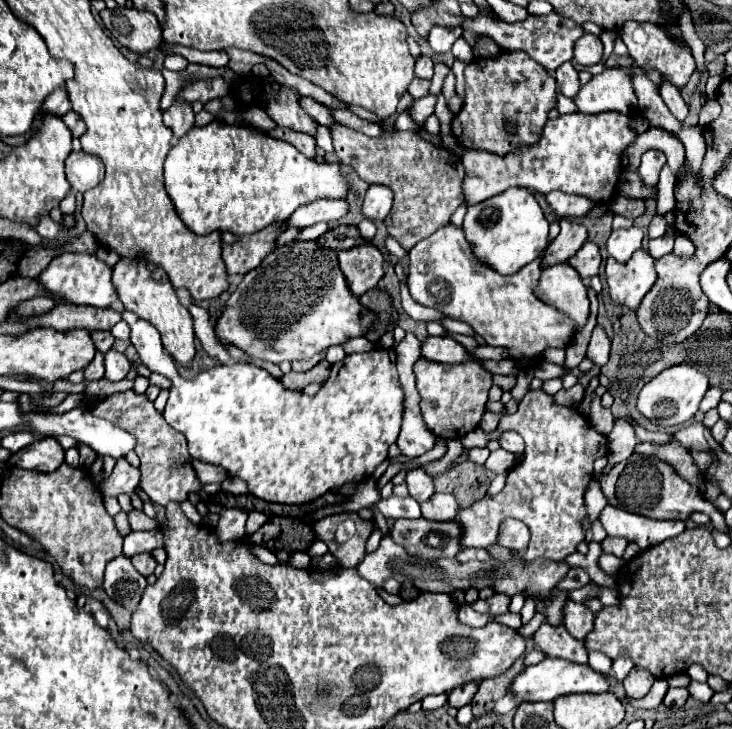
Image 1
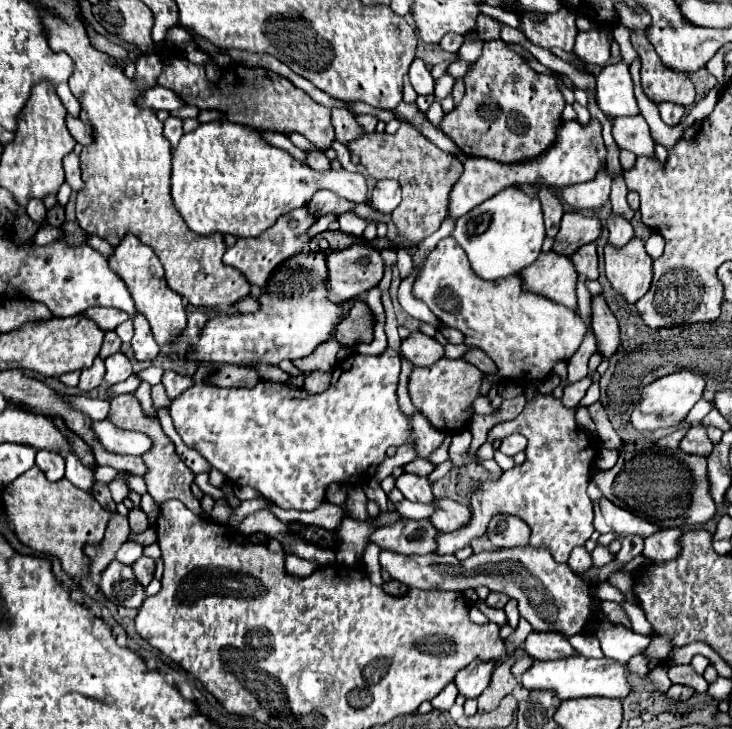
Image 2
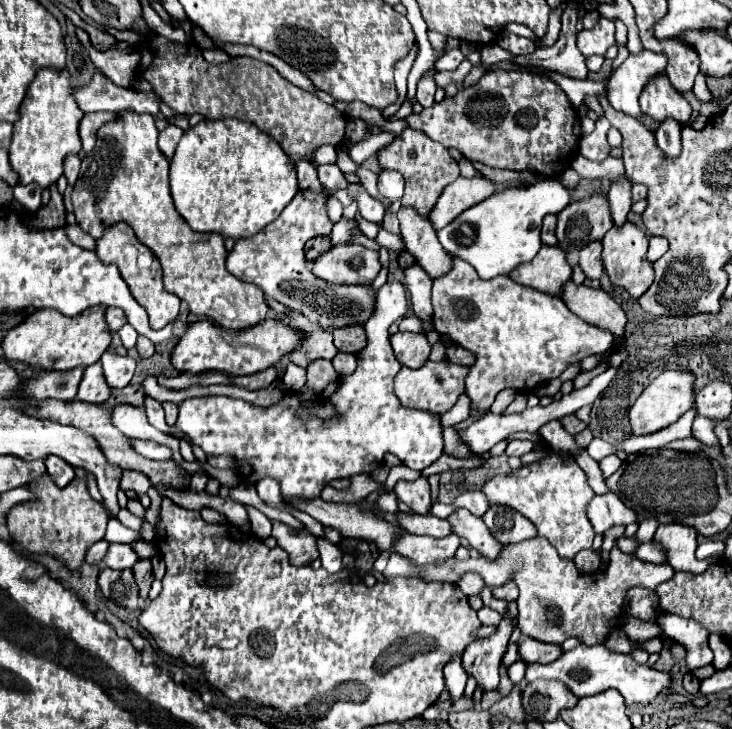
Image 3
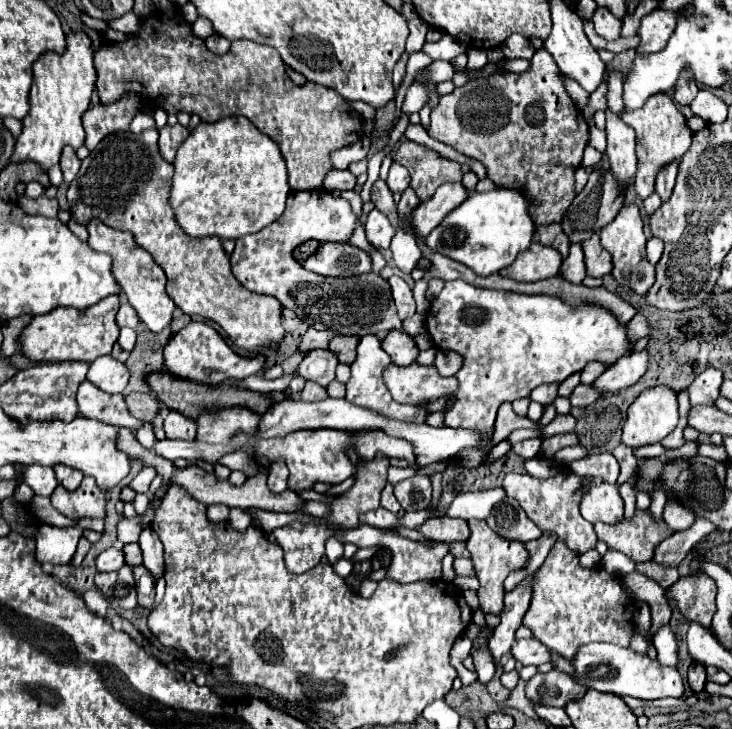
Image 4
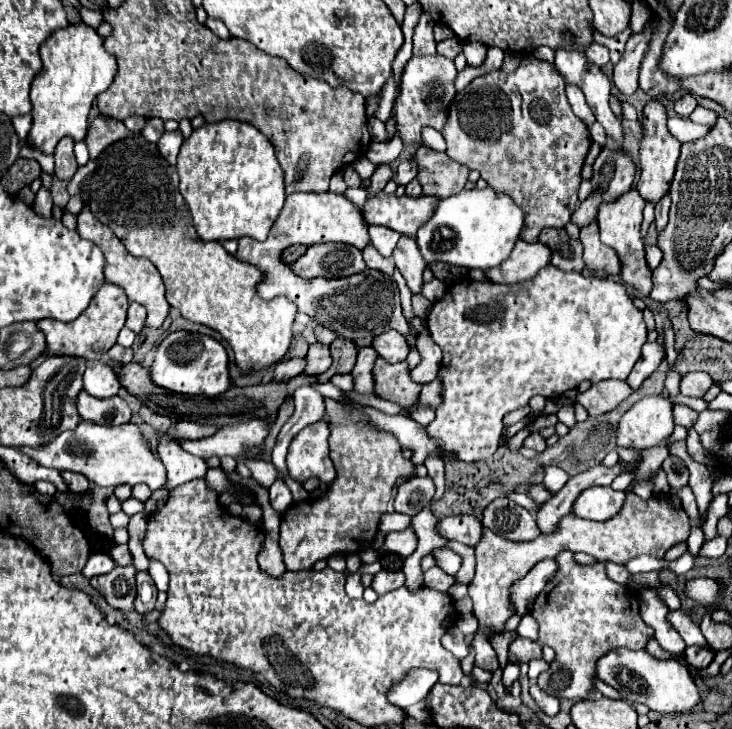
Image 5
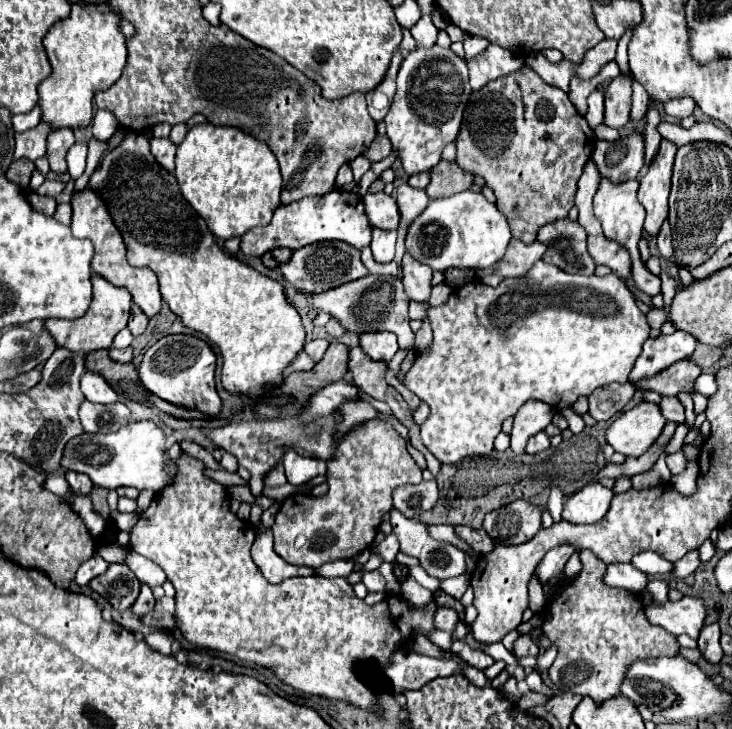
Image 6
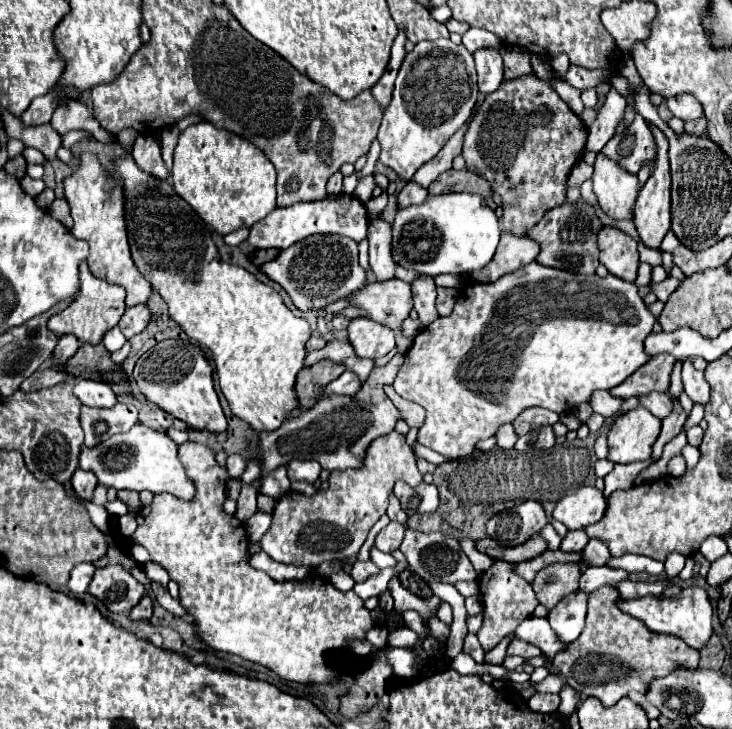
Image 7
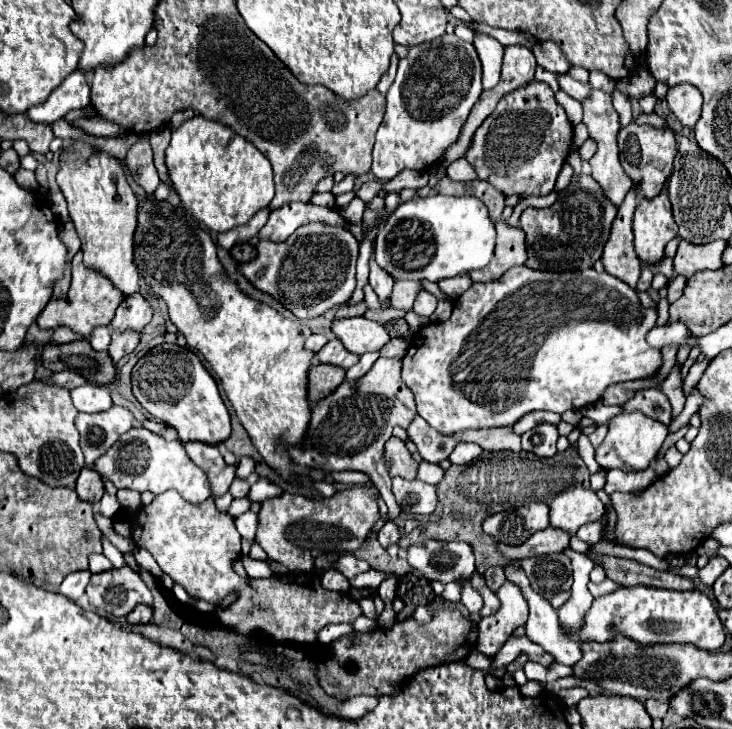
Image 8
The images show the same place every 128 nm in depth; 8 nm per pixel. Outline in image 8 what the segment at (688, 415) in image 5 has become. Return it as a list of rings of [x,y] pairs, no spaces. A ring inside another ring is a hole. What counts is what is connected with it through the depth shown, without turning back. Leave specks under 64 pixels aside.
[[[642,388],[640,392],[634,394],[634,398],[630,398],[624,406],[624,412],[642,412],[644,416],[662,422],[664,426],[670,424],[672,420],[672,406],[670,400],[658,390],[658,388]]]

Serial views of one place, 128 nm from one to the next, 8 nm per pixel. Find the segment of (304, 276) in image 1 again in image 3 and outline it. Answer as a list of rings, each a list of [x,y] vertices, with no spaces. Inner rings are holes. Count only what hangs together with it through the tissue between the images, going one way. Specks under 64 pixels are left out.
[[[274,318],[264,320],[254,328],[242,332],[228,332],[224,328],[214,326],[208,320],[200,320],[190,324],[188,330],[182,334],[182,338],[172,350],[170,362],[178,372],[200,374],[206,370],[218,370],[230,376],[250,376],[274,366],[284,354],[292,352],[300,344],[300,340],[300,332],[288,328],[284,322]]]

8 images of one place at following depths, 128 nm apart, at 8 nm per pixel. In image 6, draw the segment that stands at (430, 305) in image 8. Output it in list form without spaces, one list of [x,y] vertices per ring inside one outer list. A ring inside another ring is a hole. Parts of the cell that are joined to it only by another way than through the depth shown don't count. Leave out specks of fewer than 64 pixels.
[[[404,254],[402,270],[404,270],[402,282],[410,300],[428,302],[428,296],[432,290],[432,268],[418,264],[410,254]],[[424,316],[422,322],[424,322],[422,328],[416,332],[416,350],[418,350],[418,348],[424,350],[424,348],[428,348],[428,344],[432,342],[432,328],[430,328],[428,316]]]

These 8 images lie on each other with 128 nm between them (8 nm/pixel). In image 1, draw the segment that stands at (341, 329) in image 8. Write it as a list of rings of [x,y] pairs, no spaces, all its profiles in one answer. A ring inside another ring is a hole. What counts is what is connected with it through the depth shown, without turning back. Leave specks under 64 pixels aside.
[[[428,336],[422,346],[420,346],[422,358],[428,358],[432,362],[442,362],[442,364],[460,364],[464,360],[474,360],[468,356],[468,350],[454,342],[452,338],[446,336]]]

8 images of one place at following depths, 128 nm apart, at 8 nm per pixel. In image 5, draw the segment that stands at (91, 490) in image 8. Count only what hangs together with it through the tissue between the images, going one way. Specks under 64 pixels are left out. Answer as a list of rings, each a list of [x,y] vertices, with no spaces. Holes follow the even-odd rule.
[[[64,472],[62,478],[64,478],[64,482],[68,484],[68,488],[70,488],[72,492],[76,492],[76,494],[84,494],[84,492],[90,490],[90,482],[88,482],[86,476],[80,476],[80,474],[76,474],[76,472]]]

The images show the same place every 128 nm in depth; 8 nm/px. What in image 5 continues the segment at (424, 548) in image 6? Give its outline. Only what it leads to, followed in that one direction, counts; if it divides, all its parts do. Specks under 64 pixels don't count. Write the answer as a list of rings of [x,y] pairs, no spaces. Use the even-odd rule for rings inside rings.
[[[408,526],[406,530],[388,534],[384,540],[384,546],[386,546],[390,552],[398,554],[400,558],[408,558],[408,556],[416,550],[416,546],[418,546],[418,538],[416,538],[414,528]],[[436,548],[436,550],[432,550],[432,556],[434,556],[438,568],[442,568],[450,576],[456,576],[456,572],[462,564],[462,558],[456,552],[452,552],[450,548]]]

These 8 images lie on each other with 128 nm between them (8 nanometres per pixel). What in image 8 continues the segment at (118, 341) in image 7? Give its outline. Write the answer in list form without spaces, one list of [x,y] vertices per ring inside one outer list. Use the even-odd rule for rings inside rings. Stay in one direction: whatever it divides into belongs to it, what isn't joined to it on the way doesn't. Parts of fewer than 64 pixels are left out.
[[[100,326],[100,328],[96,328],[96,330],[92,332],[92,336],[88,336],[86,340],[92,344],[92,348],[96,348],[96,350],[106,350],[106,348],[110,346],[110,332],[108,332],[106,326]]]

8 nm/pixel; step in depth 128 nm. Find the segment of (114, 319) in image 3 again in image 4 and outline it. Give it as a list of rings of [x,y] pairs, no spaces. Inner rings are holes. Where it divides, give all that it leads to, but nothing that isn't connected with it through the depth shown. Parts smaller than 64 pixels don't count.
[[[122,298],[122,302],[120,302],[120,310],[118,310],[116,322],[118,322],[118,326],[130,326],[130,328],[134,328],[134,330],[138,328],[140,318],[138,318],[136,310],[128,304],[128,300],[126,300],[126,298]]]

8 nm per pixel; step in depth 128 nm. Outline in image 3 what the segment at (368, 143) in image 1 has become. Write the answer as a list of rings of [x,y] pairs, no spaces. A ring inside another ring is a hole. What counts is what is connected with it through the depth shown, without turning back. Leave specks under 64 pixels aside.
[[[406,128],[400,136],[392,140],[386,148],[378,150],[378,160],[384,170],[398,170],[406,180],[406,192],[402,196],[404,206],[414,206],[424,218],[428,218],[432,206],[436,204],[440,192],[460,176],[456,160],[440,144],[434,144],[424,132]]]

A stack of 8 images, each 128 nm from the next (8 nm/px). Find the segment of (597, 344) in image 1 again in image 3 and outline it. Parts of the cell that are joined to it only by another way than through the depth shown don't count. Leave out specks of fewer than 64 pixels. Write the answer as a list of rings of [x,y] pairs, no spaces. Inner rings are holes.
[[[572,280],[564,284],[564,292],[560,294],[560,300],[568,306],[570,312],[580,316],[582,320],[588,320],[590,324],[596,324],[600,328],[610,330],[616,338],[622,338],[624,326],[626,326],[626,314],[616,304],[608,292],[602,288],[588,288],[588,286],[576,286]]]

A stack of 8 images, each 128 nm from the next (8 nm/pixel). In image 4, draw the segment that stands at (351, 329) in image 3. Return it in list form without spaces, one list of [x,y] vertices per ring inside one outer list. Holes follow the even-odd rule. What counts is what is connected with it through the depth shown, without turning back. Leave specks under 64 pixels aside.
[[[334,336],[330,340],[330,352],[334,352],[338,362],[342,362],[342,364],[352,364],[354,362],[356,346],[358,346],[356,336]]]

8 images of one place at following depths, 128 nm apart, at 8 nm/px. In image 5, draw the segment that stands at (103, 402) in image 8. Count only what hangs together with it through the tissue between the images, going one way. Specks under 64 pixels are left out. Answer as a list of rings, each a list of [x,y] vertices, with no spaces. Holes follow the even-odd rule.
[[[104,360],[88,362],[88,368],[84,372],[84,390],[90,396],[96,396],[100,400],[116,396],[120,390],[120,380],[114,374],[112,368]]]

